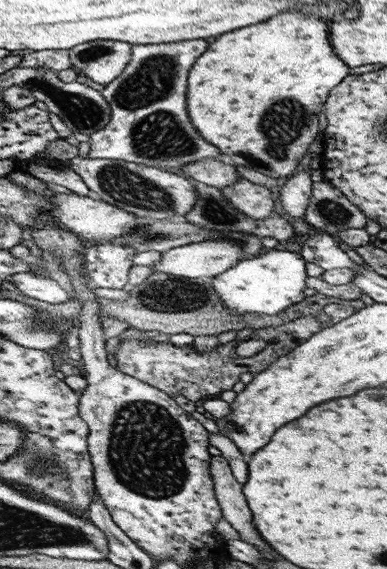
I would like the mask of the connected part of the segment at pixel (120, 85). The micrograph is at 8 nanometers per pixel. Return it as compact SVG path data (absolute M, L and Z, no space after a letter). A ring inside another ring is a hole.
M193 39L161 44L132 45L131 58L125 64L123 72L109 84L105 84L100 92L109 105L110 117L101 130L89 135L85 158L123 160L172 171L176 171L177 168L181 168L181 165L191 161L211 157L225 159L221 152L217 152L213 146L209 146L205 140L201 140L201 136L195 132L195 128L189 126L189 120L185 114L185 78L189 72L187 68L207 48L208 43L209 41L206 39Z

